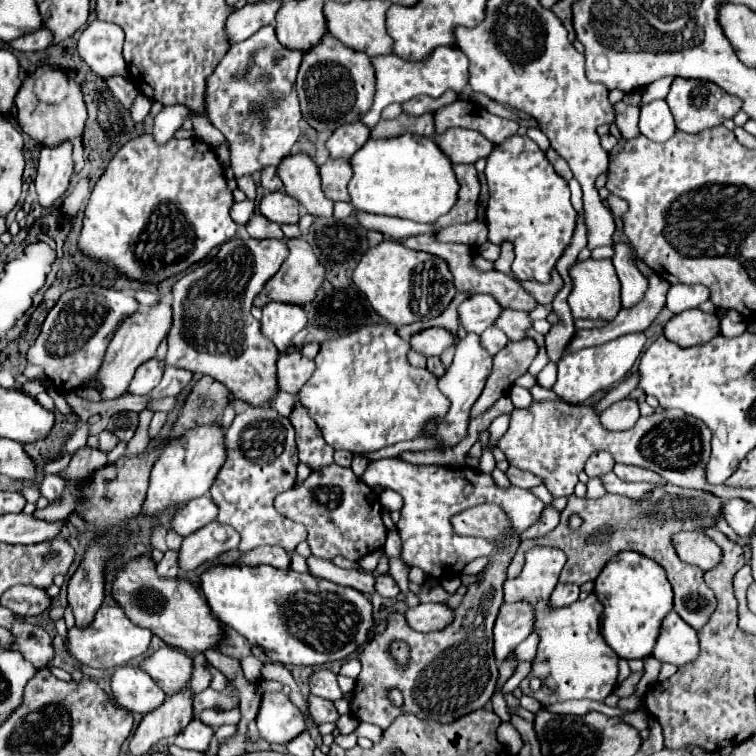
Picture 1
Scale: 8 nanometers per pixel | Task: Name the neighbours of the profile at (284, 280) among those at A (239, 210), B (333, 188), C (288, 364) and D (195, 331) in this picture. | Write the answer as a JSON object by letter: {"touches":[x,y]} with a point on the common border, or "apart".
{"A":"apart","B":"apart","C":"apart","D":{"touches":[274,274]}}

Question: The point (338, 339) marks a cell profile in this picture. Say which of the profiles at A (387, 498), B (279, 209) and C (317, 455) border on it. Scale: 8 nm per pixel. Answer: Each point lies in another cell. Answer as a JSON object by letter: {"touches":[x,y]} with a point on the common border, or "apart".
{"A":"apart","B":"apart","C":{"touches":[316,424]}}

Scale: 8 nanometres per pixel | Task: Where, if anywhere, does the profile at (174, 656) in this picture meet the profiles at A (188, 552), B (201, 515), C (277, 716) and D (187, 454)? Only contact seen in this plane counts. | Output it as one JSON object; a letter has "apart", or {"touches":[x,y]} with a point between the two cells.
{"A":"apart","B":"apart","C":"apart","D":"apart"}

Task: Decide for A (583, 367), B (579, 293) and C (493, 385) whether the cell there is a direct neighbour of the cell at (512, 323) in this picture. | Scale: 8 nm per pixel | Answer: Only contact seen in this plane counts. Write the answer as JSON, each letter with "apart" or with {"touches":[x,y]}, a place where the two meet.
{"A":"apart","B":"apart","C":{"touches":[518,340]}}

